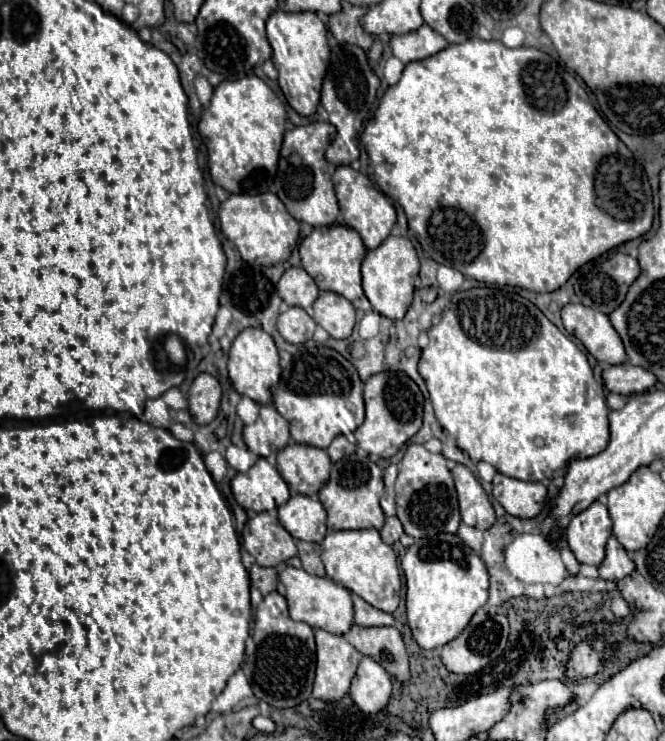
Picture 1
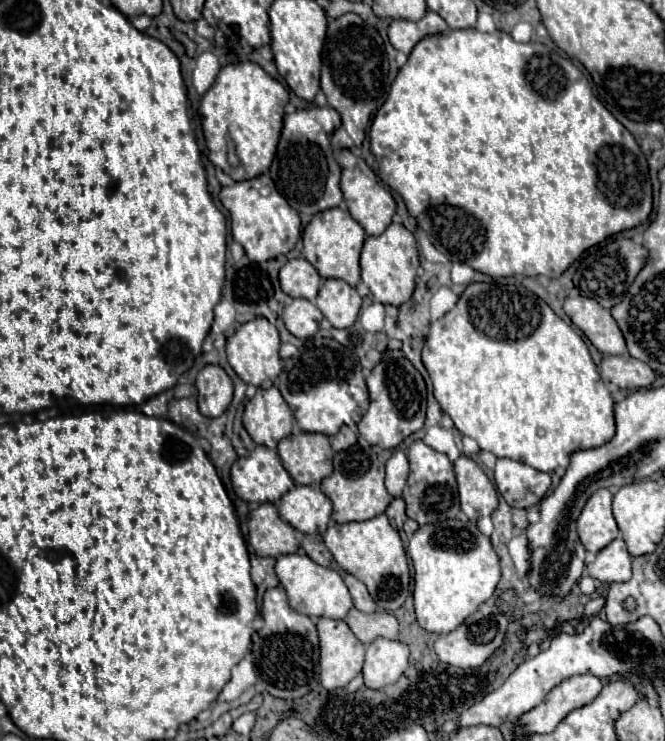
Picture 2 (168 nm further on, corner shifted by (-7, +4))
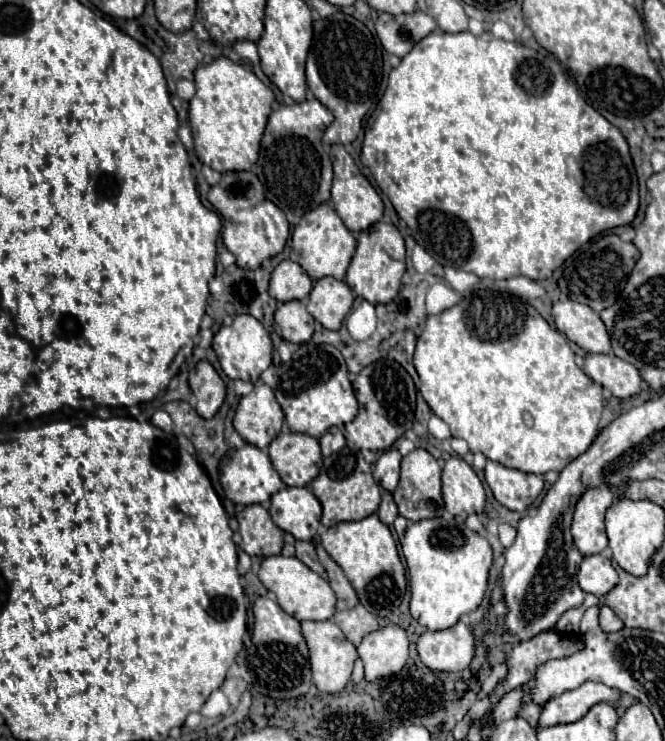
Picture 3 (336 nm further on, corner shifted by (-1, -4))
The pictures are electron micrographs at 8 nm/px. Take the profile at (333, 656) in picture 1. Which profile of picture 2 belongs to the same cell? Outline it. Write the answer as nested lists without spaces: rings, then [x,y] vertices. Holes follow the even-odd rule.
[[[319,618],[321,640],[321,684],[325,690],[347,686],[361,674],[365,644],[361,644],[343,620]]]

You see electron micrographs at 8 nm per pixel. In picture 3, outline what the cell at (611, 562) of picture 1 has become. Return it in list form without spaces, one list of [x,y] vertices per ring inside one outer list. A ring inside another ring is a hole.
[[[595,554],[583,558],[577,572],[577,584],[583,592],[605,596],[617,582],[619,576],[611,566],[611,558],[607,554]]]

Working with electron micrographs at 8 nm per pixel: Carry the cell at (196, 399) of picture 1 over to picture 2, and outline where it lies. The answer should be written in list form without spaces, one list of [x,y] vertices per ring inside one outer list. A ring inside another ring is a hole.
[[[209,364],[201,368],[195,386],[199,390],[199,412],[203,416],[217,418],[227,410],[233,398],[233,382],[221,366]]]

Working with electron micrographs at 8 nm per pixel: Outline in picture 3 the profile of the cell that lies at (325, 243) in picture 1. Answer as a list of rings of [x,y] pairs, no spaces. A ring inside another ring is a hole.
[[[323,202],[321,206],[305,212],[305,216],[301,218],[301,222],[295,226],[293,230],[293,260],[303,266],[303,270],[313,278],[319,280],[323,276],[333,276],[337,280],[345,280],[345,270],[353,258],[353,250],[355,250],[355,234],[351,230],[347,230],[347,226],[343,224],[343,220],[337,216],[337,212],[333,210],[331,204]]]

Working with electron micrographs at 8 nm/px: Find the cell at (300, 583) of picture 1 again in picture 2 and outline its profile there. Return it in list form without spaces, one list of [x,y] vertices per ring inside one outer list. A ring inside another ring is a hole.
[[[285,554],[277,558],[275,572],[279,576],[279,582],[285,586],[289,604],[295,612],[311,616],[311,618],[333,618],[333,620],[345,620],[349,610],[353,608],[353,598],[341,578],[341,574],[333,568],[323,568],[315,564],[309,556],[301,554]]]

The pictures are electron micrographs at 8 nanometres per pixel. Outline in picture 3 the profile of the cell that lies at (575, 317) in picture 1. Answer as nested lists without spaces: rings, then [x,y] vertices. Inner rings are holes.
[[[565,300],[553,304],[553,322],[559,332],[563,332],[571,342],[581,346],[585,352],[607,354],[611,352],[609,334],[599,314],[581,306],[579,302]]]

